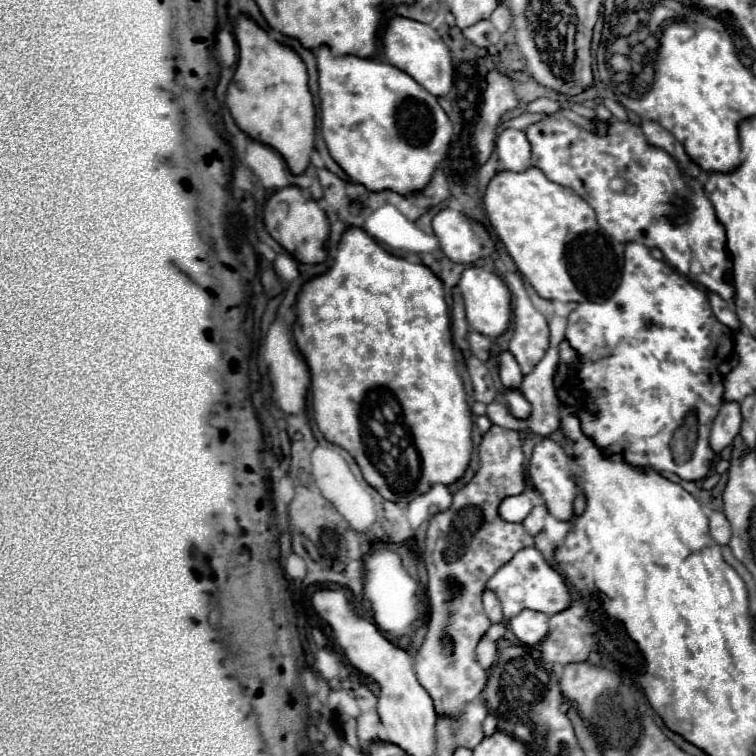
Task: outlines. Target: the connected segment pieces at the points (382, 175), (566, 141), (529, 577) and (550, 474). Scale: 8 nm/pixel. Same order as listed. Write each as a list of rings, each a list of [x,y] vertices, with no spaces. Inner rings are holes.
[[[326,45],[318,47],[316,59],[322,137],[346,175],[370,191],[390,189],[410,195],[410,191],[426,187],[452,137],[452,123],[436,97],[386,61],[356,55],[334,57]]]
[[[554,113],[530,125],[526,137],[532,145],[532,165],[542,169],[550,181],[582,197],[596,211],[598,225],[610,237],[618,243],[658,247],[678,273],[734,305],[726,231],[718,223],[712,203],[696,179],[684,183],[676,161],[666,151],[646,143],[640,127],[610,119],[608,135],[602,137],[576,127],[562,113]],[[694,261],[698,261],[700,271],[692,269]]]
[[[538,551],[528,555],[528,559],[512,559],[510,563],[502,565],[486,583],[486,589],[490,589],[502,603],[504,619],[512,619],[522,609],[534,609],[542,611],[546,615],[554,615],[570,607],[570,593],[564,585],[564,579],[542,559]]]
[[[542,439],[540,443],[536,443],[530,465],[528,465],[528,475],[534,483],[534,487],[542,493],[548,511],[560,521],[572,519],[572,501],[578,493],[578,485],[576,485],[576,477],[572,475],[572,469],[570,469],[570,457],[558,443],[554,443],[552,439]]]

